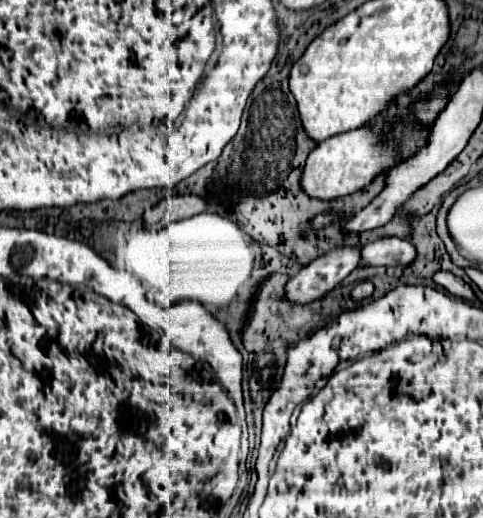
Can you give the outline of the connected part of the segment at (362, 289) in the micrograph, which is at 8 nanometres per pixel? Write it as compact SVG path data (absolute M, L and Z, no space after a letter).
M369 280L359 282L359 284L353 288L353 292L351 292L351 296L353 296L355 300L365 300L365 298L369 298L371 294L373 294L373 284L371 284Z

